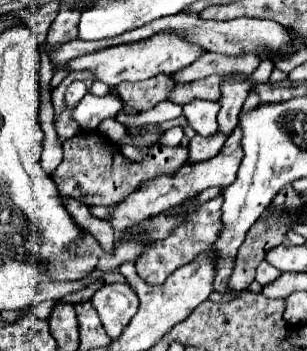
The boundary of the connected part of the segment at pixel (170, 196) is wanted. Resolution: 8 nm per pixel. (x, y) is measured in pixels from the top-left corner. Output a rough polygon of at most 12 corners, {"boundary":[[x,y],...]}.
{"boundary":[[240,127],[216,157],[142,183],[112,207],[116,233],[226,189],[240,167]]}

